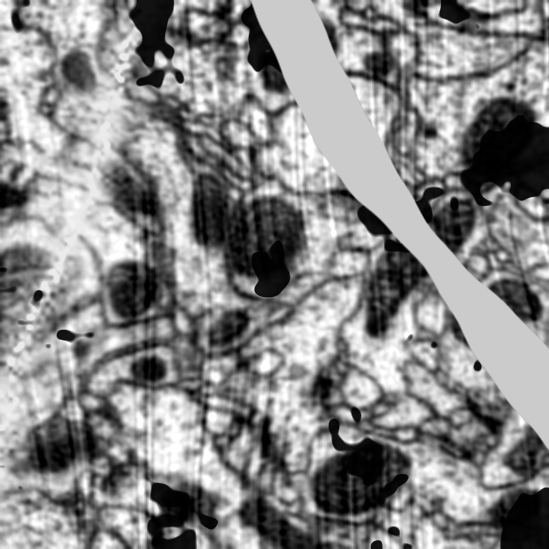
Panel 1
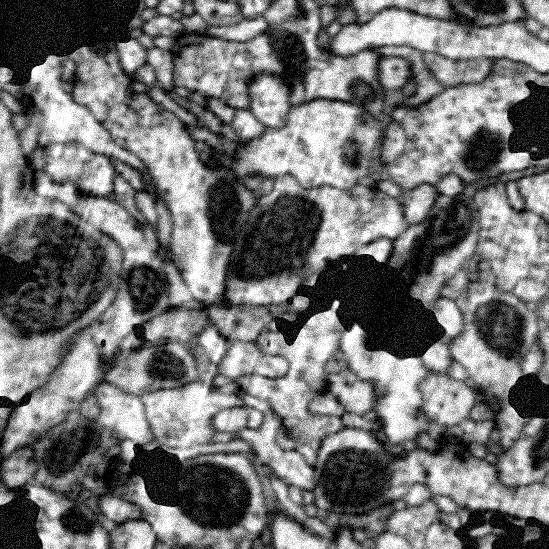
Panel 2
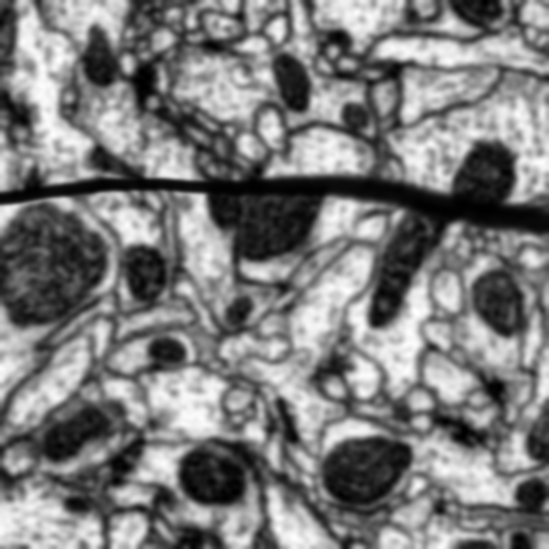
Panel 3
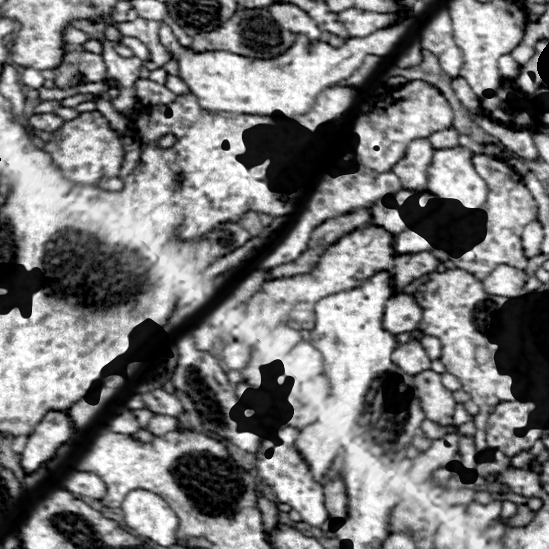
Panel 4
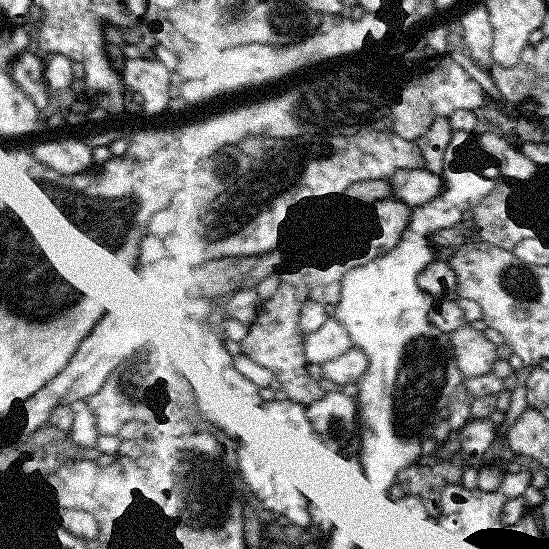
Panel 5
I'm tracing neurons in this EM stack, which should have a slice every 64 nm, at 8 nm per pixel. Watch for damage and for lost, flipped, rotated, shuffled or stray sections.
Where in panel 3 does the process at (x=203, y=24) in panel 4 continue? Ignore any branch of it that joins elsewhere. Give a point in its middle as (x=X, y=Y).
(x=218, y=27)

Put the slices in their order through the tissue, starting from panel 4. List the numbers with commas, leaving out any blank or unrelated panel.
4, 5, 2, 3, 1

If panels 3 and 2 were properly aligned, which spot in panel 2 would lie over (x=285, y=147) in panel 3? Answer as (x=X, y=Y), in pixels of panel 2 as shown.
(x=286, y=123)

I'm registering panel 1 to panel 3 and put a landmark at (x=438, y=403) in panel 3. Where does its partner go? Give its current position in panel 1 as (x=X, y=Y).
(x=424, y=418)

